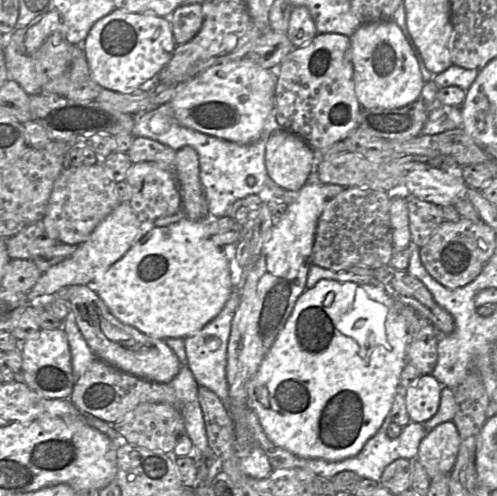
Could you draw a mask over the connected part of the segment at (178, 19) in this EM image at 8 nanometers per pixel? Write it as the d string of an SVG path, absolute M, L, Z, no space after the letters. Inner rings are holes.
M201 4L180 5L170 16L173 37L177 45L191 41L200 31L204 22Z

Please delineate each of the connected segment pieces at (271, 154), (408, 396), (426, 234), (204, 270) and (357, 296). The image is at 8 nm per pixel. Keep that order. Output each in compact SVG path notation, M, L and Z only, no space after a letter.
M278 128L266 142L268 177L283 189L298 192L310 181L317 160L315 151L292 132Z
M423 374L405 390L406 409L412 422L423 424L437 413L443 387L446 386L432 374Z
M407 192L399 196L407 202L411 242L421 247L445 221L442 207L420 200Z
M212 217L200 221L183 218L168 226L155 226L149 232L142 232L140 239L121 259L93 280L93 290L110 312L124 324L152 338L185 339L213 320L234 290L224 246L217 246L212 240L215 234L216 219Z
M321 279L315 286L306 289L299 296L284 327L264 357L258 371L249 381L247 386L247 407L256 413L262 429L274 445L298 457L326 461L340 461L354 457L362 450L366 442L378 432L391 411L400 384L401 373L408 362L408 343L409 334L406 321L400 313L397 302L383 286Z

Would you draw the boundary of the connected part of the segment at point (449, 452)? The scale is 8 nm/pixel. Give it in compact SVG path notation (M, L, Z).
M452 421L443 422L422 439L416 460L424 467L430 479L447 475L454 468L459 446L456 425Z

